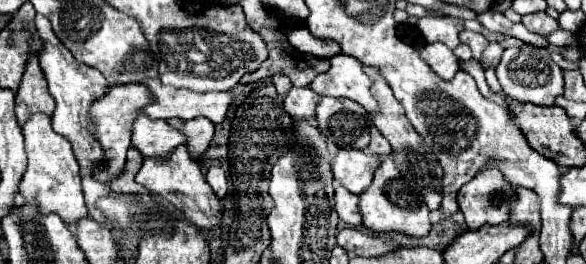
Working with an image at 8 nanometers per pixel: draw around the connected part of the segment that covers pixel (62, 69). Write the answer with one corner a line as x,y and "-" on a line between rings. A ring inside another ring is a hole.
36,16
34,20
36,30
42,38
42,50
38,52
38,60
40,60
40,68
44,72
44,78
48,80
48,92
56,102
56,110
52,114
52,128
54,132
62,134
66,140
70,140
74,156
80,164
80,174
82,174
82,188
84,188
84,198
86,198
86,206
88,206
88,214
90,218
94,218
98,224
106,224
102,222
102,214
98,214
98,208
94,206
96,198
100,198
102,194
108,194
110,188
102,186
100,182
94,182
90,178
90,170
94,166
94,162
98,162
98,158
102,158
102,150
98,150
98,144
94,142
94,138
90,138
90,134
86,134
86,110
90,108
90,104
100,98
102,94
106,94
106,78
90,66
84,66
80,62
74,60
74,56
70,54
70,50
64,48
64,44
56,38
50,22
44,16

